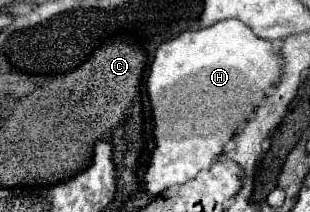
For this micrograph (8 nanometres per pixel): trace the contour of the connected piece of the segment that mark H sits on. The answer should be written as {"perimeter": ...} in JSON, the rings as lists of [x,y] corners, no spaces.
{"perimeter":[[[236,19],[218,21],[206,29],[186,31],[176,39],[162,43],[156,49],[156,57],[150,65],[146,89],[154,119],[154,149],[150,153],[148,167],[144,171],[144,191],[148,195],[160,195],[172,185],[186,183],[216,163],[224,145],[234,137],[234,129],[244,125],[252,117],[254,109],[264,99],[264,89],[278,83],[282,73],[282,59],[272,49],[270,41],[258,39],[250,27]]]}

